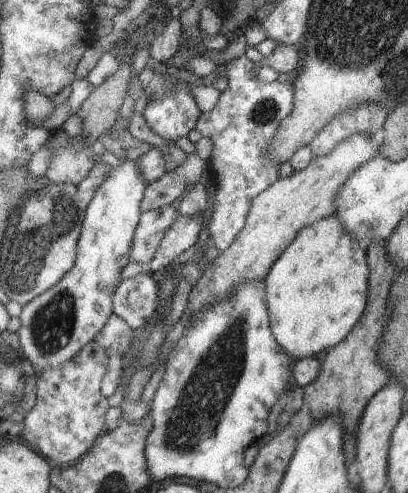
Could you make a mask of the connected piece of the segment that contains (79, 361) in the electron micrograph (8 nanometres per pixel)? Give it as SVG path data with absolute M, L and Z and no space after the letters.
M95 340L86 344L71 360L60 367L46 368L39 376L35 406L25 417L21 440L37 450L53 466L68 467L81 458L93 441L99 438L105 426L105 413L110 407L100 391L100 384L107 372L106 350Z

